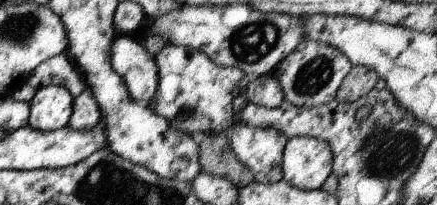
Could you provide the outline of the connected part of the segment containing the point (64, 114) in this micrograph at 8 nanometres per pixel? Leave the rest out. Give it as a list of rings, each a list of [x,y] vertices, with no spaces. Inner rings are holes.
[[[58,85],[39,88],[29,102],[28,125],[41,131],[65,127],[70,120],[74,97]]]

